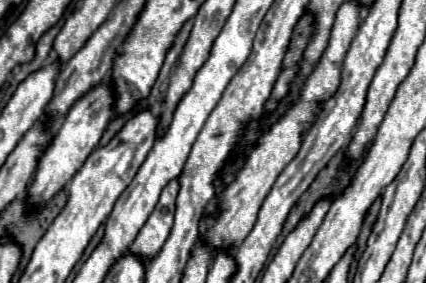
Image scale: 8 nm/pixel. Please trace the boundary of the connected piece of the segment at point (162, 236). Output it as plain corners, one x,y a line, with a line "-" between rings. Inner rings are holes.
175,178
163,188
153,214
149,216
147,224
141,228
141,232
137,234
137,238
129,248
129,252
139,252
139,256
147,256
147,266
159,254
159,248
165,244
171,232
177,194
179,194
179,180

